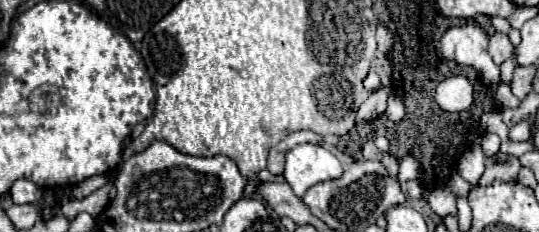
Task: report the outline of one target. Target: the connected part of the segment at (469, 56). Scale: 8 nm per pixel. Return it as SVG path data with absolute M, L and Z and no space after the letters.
M468 18L464 26L450 28L442 36L440 50L444 58L476 68L484 76L484 80L500 82L500 68L492 62L488 54L488 42L490 36L486 34L486 30L480 28L474 18Z

